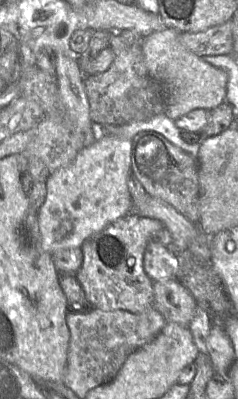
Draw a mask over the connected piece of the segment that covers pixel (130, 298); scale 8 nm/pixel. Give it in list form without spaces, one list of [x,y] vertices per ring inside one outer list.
[[[132,212],[84,241],[83,264],[76,278],[94,308],[142,313],[153,307],[153,281],[144,270],[144,253],[153,235],[163,228],[161,221]]]

